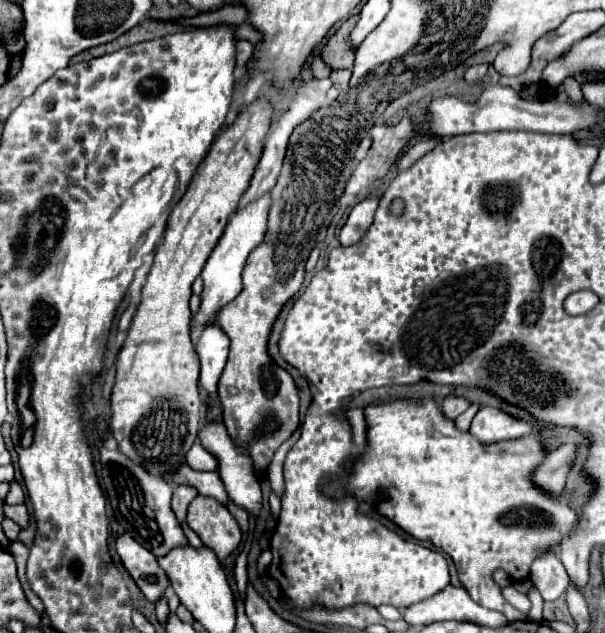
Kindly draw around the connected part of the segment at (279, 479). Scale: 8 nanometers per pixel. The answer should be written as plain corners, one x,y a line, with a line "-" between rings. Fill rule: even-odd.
297,427
295,433
275,451
273,461
271,461
271,465
267,467
267,477
269,477
271,487
273,487
273,491
275,491
277,495
283,493
283,461
285,461
285,455
287,455
287,451
295,445
295,441
299,439
299,435
301,435
301,429

